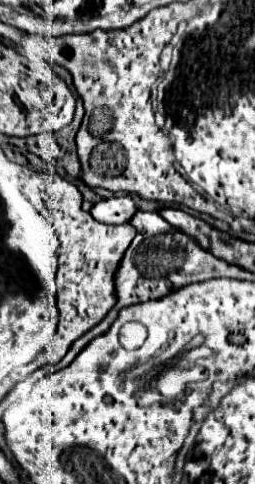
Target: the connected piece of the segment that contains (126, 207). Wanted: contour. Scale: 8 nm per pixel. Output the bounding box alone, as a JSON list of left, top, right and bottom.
[91,197,135,223]

